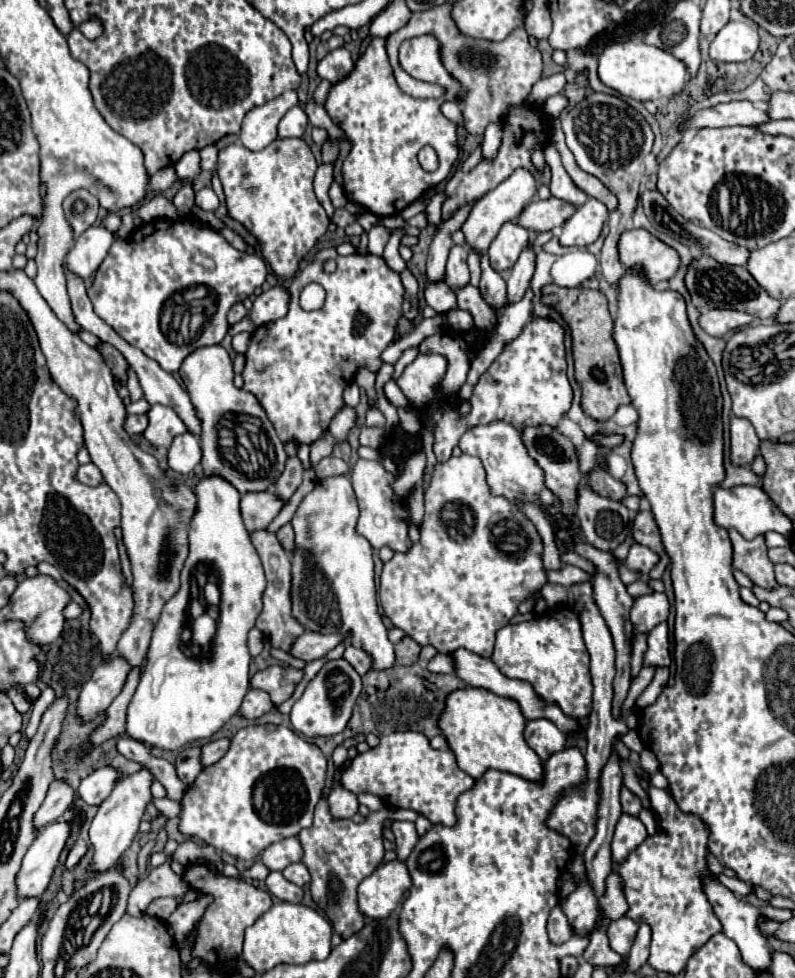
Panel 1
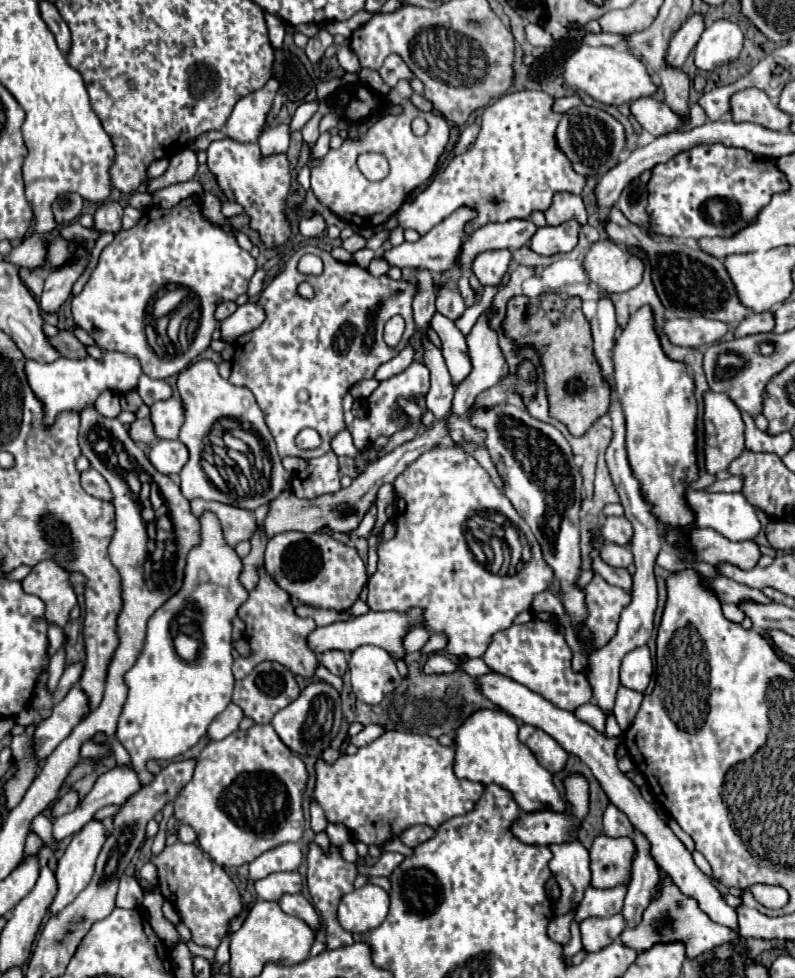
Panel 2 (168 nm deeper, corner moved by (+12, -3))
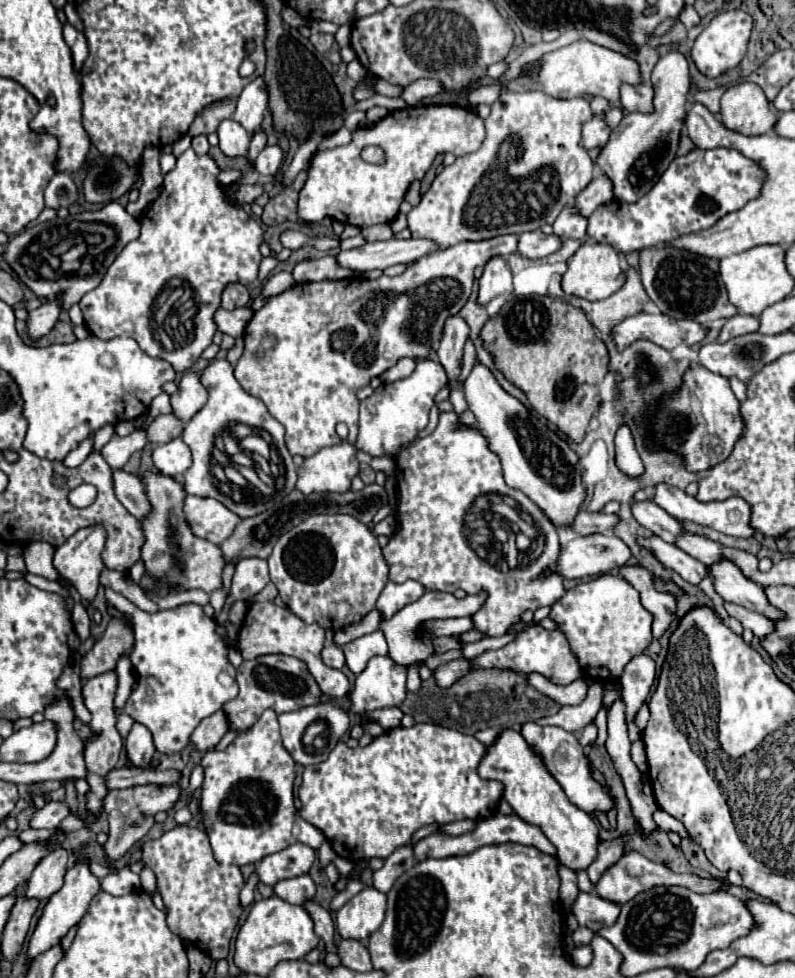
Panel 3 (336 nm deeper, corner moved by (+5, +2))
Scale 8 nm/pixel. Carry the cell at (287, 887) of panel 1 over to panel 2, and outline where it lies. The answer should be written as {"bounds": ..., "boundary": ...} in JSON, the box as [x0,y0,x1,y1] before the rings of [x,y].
{"bounds":[278,894,322,932],"boundary":[[[286,894],[286,896],[282,896],[282,898],[278,900],[278,904],[280,904],[280,908],[282,908],[286,914],[304,920],[314,932],[318,932],[318,930],[322,928],[318,912],[314,910],[314,906],[312,906],[302,894],[294,894],[294,896],[292,896],[292,894]]]}

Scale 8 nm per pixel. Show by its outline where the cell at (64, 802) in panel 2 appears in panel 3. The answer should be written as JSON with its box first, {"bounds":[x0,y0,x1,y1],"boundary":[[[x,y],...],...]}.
{"bounds":[31,801,69,829],"boundary":[[[49,801],[41,811],[37,811],[31,819],[31,827],[35,829],[55,829],[69,815],[69,807],[65,801]]]}

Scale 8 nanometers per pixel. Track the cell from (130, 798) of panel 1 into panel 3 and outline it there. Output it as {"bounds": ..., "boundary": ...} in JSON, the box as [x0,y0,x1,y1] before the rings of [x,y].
{"bounds":[27,843,101,959],"boundary":[[[85,843],[79,851],[77,851],[77,859],[75,859],[75,865],[67,871],[65,875],[65,885],[61,891],[57,891],[45,905],[43,909],[43,915],[37,923],[37,929],[29,941],[29,949],[27,949],[27,957],[29,959],[35,959],[39,953],[47,951],[49,947],[53,947],[55,943],[59,943],[59,939],[63,935],[67,935],[67,931],[77,925],[81,921],[81,917],[85,915],[85,911],[89,909],[89,903],[91,899],[101,891],[101,885],[99,885],[99,879],[91,873],[91,859],[87,855],[87,849],[89,849],[89,843]]]}

